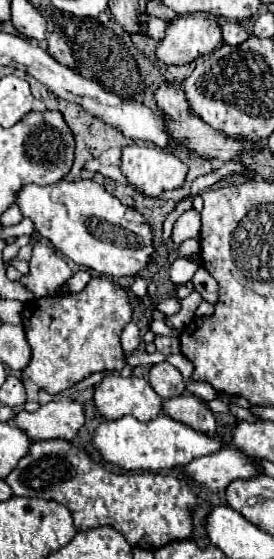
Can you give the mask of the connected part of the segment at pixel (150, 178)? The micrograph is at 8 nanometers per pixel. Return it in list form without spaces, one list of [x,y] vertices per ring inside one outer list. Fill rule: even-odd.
[[[129,145],[121,149],[121,173],[129,181],[131,187],[141,191],[147,197],[159,197],[163,191],[177,189],[185,183],[187,175],[187,165],[177,157],[175,151],[171,149],[161,149],[155,145]]]

